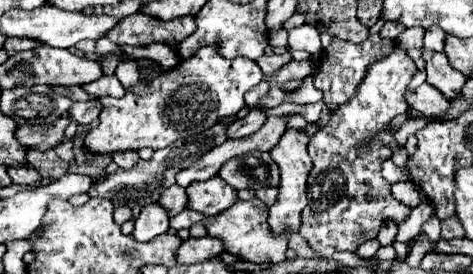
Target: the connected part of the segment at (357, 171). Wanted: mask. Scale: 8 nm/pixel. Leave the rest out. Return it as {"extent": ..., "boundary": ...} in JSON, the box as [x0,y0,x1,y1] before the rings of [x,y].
{"extent":[299,48,417,258],"boundary":[[[395,48],[391,54],[387,54],[387,58],[381,58],[379,62],[375,62],[367,68],[363,82],[359,82],[359,90],[355,92],[355,98],[351,98],[351,102],[347,102],[347,106],[341,106],[337,112],[333,112],[329,124],[323,130],[313,134],[313,138],[309,142],[309,156],[313,160],[313,170],[309,172],[309,178],[307,178],[309,204],[305,206],[305,210],[301,214],[299,234],[309,242],[309,246],[317,252],[317,256],[329,258],[335,252],[343,252],[343,250],[355,252],[361,242],[377,236],[377,232],[385,220],[393,220],[395,224],[401,224],[409,218],[411,206],[403,206],[401,202],[397,202],[391,196],[391,184],[387,180],[383,180],[383,176],[381,176],[381,162],[391,158],[391,148],[373,144],[373,146],[369,146],[367,152],[357,152],[357,144],[361,144],[363,140],[377,134],[395,116],[407,112],[409,106],[407,106],[403,94],[415,72],[417,72],[417,66],[415,66],[413,58],[409,58],[409,54],[405,50]]]}

